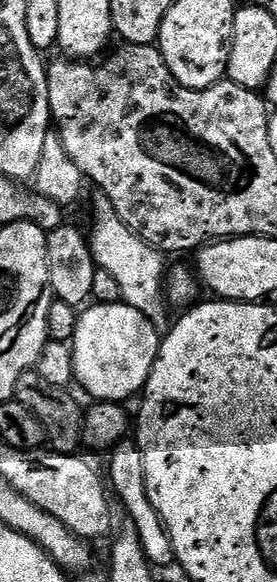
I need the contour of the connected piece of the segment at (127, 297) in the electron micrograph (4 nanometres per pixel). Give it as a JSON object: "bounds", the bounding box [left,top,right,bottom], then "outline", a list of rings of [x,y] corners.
{"bounds":[87,193,167,326],"outline":[[[99,193],[96,196],[93,201],[93,230],[87,233],[93,264],[108,271],[116,279],[124,304],[135,307],[135,311],[142,313],[154,325],[164,326],[165,309],[167,310],[167,298],[163,288],[167,276],[166,258],[161,250],[139,239],[139,235],[135,235],[123,224],[104,194]]]}

